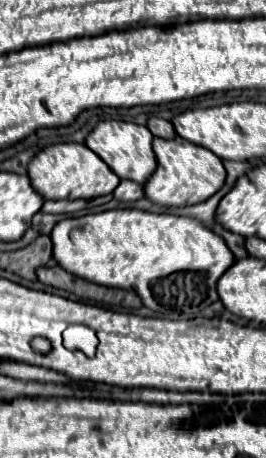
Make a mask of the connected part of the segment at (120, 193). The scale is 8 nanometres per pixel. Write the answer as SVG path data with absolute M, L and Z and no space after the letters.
M121 180L121 184L113 190L113 196L123 202L133 202L143 198L143 186L133 180Z

